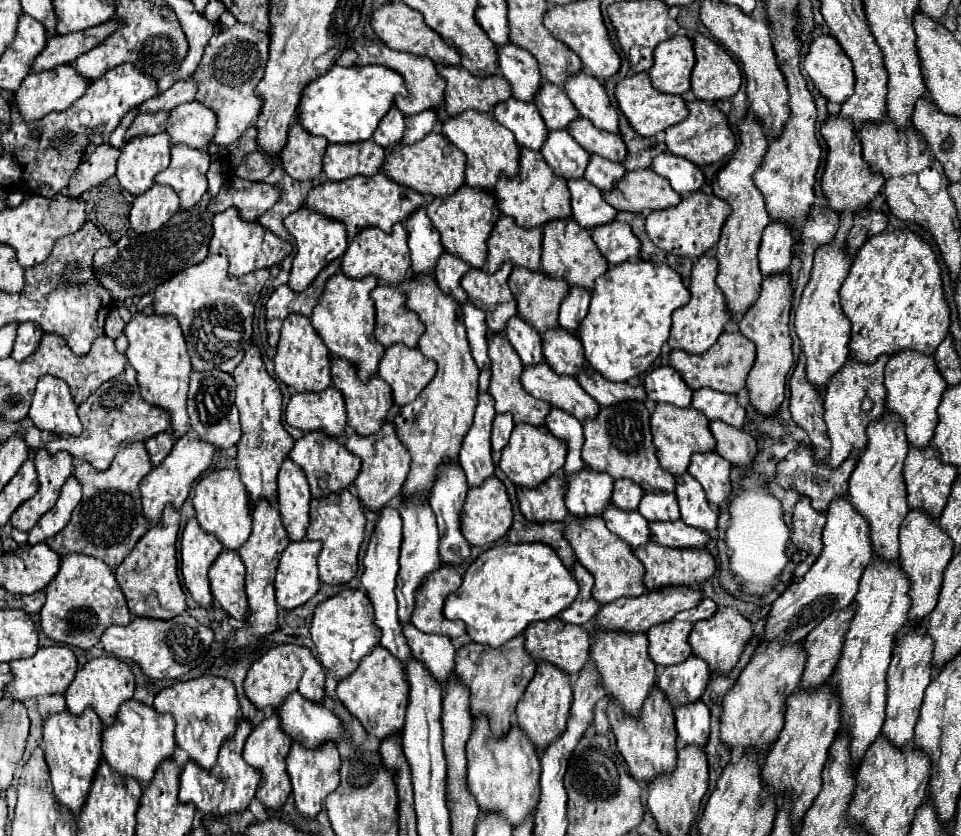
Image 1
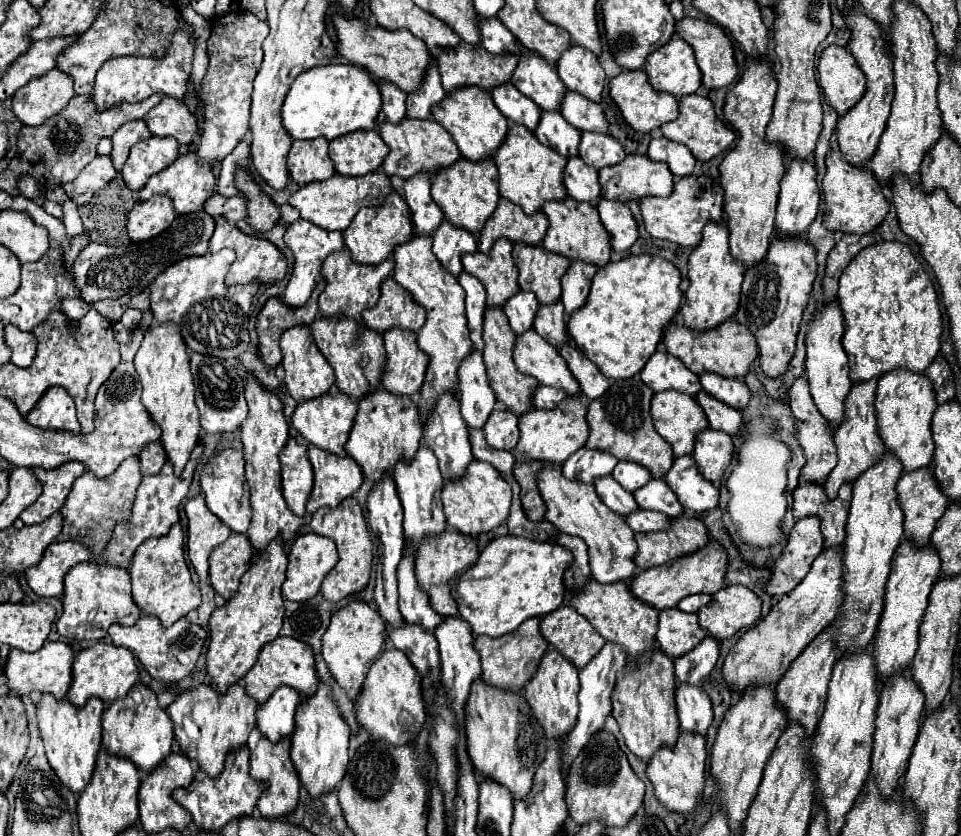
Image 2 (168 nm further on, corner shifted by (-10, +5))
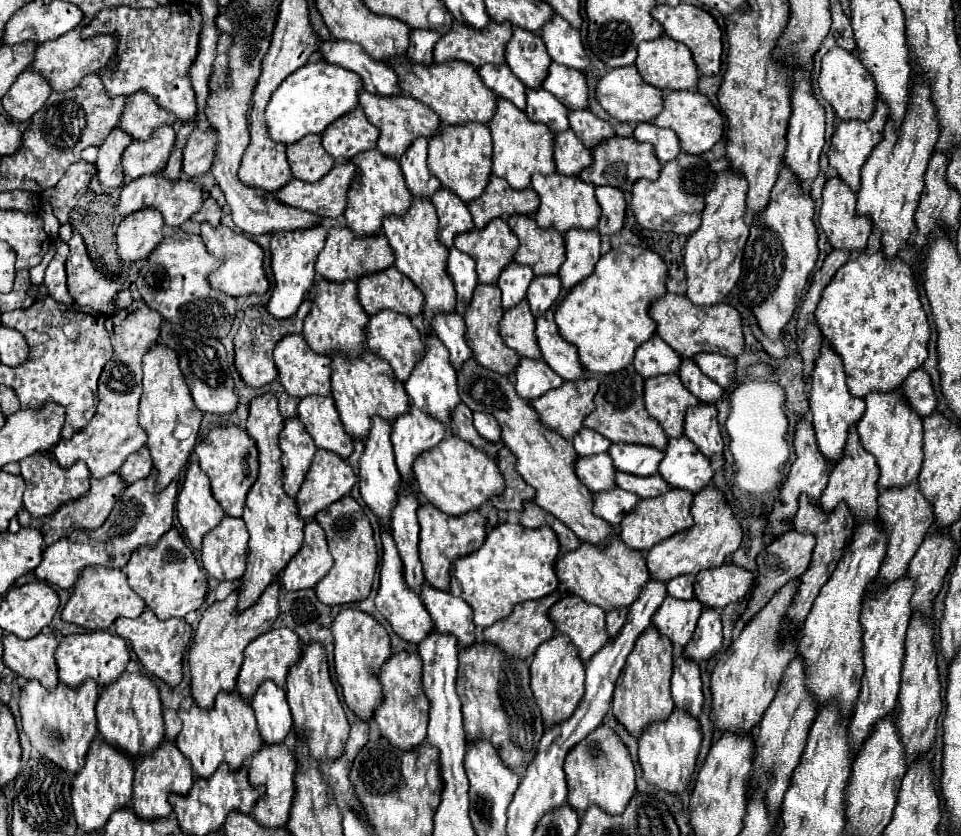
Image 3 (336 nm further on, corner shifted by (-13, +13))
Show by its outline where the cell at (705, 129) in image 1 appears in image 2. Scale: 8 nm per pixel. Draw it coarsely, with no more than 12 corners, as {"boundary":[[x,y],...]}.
{"boundary":[[706,96],[678,100],[680,116],[660,126],[696,160],[728,150],[734,132]]}

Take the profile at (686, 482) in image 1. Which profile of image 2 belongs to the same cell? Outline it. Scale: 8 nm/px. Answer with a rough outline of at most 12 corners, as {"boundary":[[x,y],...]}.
{"boundary":[[690,454],[664,476],[684,510],[704,514],[718,506],[718,490]]}

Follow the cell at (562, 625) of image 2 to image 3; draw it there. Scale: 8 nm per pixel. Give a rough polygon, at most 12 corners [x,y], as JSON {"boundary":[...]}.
{"boundary":[[565,596],[549,610],[583,662],[609,640],[605,612]]}

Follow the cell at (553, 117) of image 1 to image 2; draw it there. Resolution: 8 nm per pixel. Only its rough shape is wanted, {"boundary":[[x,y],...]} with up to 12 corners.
{"boundary":[[528,48],[510,82],[542,110],[558,110],[564,84]]}

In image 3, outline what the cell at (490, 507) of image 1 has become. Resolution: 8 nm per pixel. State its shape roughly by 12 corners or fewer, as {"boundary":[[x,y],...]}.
{"boundary":[[447,436],[415,462],[419,492],[449,516],[503,492],[485,452]]}

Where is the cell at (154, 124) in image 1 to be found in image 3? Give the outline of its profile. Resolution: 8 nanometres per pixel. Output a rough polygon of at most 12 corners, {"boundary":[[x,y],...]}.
{"boundary":[[111,130],[99,148],[97,178],[103,186],[121,186],[121,154],[133,138]]}

